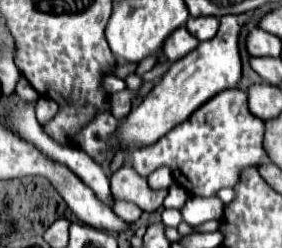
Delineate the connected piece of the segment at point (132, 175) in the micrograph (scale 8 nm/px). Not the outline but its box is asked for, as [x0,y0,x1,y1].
[111,165,167,211]

